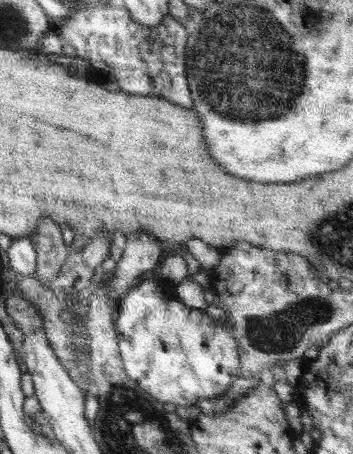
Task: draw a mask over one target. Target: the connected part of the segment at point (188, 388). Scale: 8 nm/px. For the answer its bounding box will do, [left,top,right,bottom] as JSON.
[115,277,239,407]

